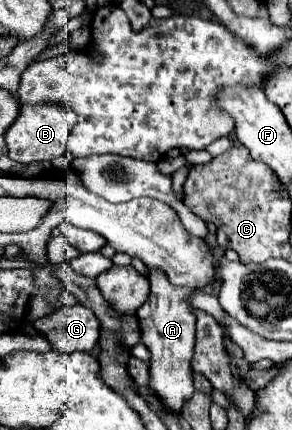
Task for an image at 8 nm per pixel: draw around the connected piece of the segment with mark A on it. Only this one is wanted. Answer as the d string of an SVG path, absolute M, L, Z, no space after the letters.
M151 271L151 293L149 299L137 311L139 329L141 329L141 343L149 349L149 387L153 395L159 395L161 405L165 401L173 405L173 409L181 409L193 397L193 345L195 345L195 313L191 305L185 301L193 289L175 287L167 281L167 277L159 271Z

